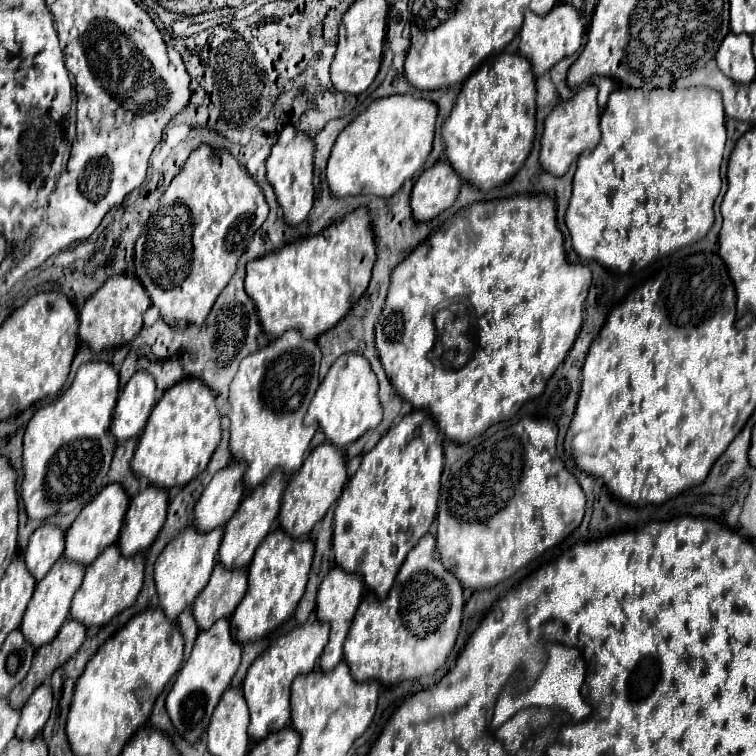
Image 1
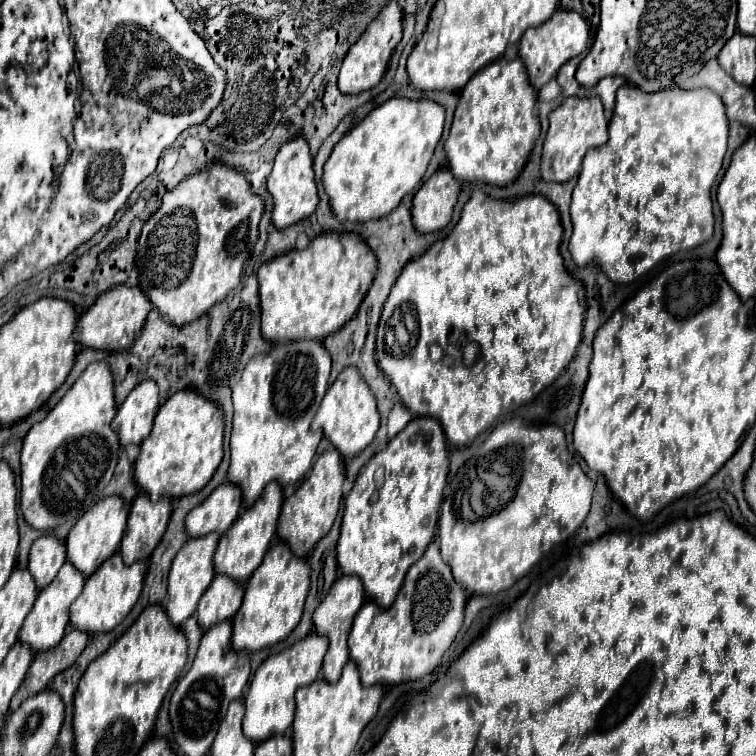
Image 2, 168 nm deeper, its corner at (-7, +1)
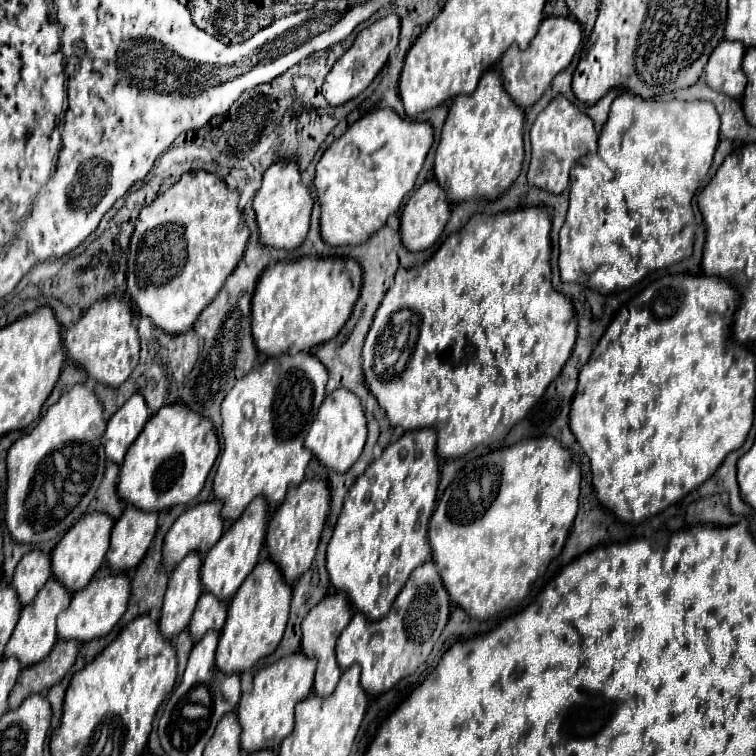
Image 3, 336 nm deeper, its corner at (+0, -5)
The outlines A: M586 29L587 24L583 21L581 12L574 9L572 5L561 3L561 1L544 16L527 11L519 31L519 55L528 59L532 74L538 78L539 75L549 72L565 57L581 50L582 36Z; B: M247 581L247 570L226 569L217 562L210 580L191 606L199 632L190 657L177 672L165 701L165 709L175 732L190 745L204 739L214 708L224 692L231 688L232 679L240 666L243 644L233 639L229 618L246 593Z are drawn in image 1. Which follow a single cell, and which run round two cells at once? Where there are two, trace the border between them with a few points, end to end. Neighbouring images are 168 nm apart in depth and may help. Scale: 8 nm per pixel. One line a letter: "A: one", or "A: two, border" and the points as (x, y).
A: one
B: two, border (228, 618), (219, 618), (208, 628), (199, 630)

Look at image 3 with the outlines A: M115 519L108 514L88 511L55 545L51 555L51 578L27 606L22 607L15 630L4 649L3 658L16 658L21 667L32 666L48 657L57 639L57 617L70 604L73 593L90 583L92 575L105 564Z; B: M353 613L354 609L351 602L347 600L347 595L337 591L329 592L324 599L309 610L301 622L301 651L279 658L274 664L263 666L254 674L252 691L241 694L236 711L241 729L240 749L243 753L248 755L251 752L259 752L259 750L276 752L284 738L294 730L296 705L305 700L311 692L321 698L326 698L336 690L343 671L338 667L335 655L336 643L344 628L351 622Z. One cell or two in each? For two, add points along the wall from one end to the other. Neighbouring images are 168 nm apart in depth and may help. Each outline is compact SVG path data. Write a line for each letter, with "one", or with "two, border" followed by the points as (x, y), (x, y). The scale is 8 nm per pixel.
A: two, border (51, 576), (55, 576), (72, 593)
B: two, border (301, 651), (312, 657), (316, 663), (312, 691)

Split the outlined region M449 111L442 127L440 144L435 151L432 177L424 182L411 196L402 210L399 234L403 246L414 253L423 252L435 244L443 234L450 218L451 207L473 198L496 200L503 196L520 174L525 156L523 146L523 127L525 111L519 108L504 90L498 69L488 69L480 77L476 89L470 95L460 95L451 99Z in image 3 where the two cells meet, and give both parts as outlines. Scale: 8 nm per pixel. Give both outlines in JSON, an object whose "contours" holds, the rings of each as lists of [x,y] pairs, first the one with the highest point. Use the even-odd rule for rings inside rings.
{"contours":[[[[496,68],[480,77],[472,94],[456,96],[448,107],[432,178],[438,181],[451,206],[473,198],[496,200],[511,188],[522,169],[525,111],[508,97]]],[[[432,177],[424,182],[418,190],[411,192],[405,205],[400,217],[399,228],[403,246],[414,253],[423,252],[433,246],[443,234],[444,227],[450,218],[452,206],[447,202],[444,190],[440,188],[438,181]]]]}

